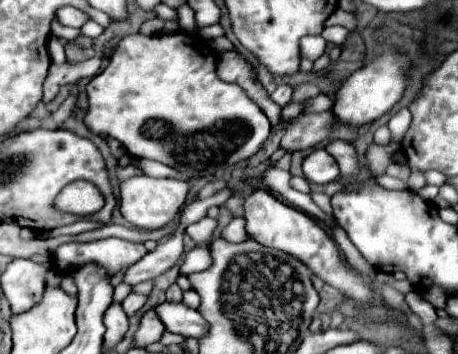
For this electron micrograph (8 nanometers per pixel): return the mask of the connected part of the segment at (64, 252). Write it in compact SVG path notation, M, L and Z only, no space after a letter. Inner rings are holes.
M104 238L96 242L68 242L54 252L54 266L58 271L72 272L86 262L98 262L116 274L120 268L136 264L148 250L144 244L134 244L120 238Z

